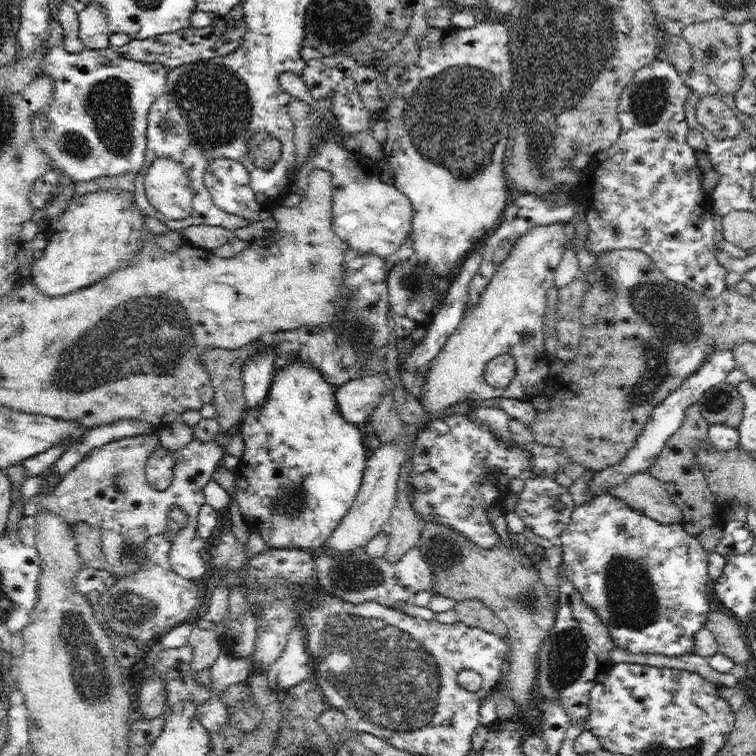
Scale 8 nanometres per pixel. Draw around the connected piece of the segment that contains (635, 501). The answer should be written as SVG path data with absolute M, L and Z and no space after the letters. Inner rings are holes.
M649 471L628 475L626 480L609 488L607 492L660 524L671 525L682 520L682 511L672 502L664 483Z

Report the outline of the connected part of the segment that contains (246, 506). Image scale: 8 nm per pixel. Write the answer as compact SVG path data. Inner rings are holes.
M296 358L274 370L266 402L247 408L241 421L244 450L239 458L240 465L233 472L236 486L231 498L238 503L246 526L260 533L264 547L319 551L352 508L369 451L362 441L362 432L341 415L335 392L336 387L328 384L315 368L301 364Z

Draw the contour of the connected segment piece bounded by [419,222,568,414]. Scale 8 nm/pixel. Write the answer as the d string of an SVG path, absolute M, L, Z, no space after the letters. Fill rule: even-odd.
M553 223L541 227L531 227L524 236L513 244L506 260L496 269L492 280L485 286L478 306L467 306L463 319L458 328L447 338L442 352L431 360L431 367L425 378L423 391L419 401L427 414L438 414L440 410L446 410L452 404L469 400L488 400L498 398L520 399L530 402L535 396L540 382L548 380L549 356L544 348L545 332L544 315L547 308L547 295L549 288L554 287L555 270L565 251L566 223ZM510 353L516 361L516 374L510 380L510 384L503 388L492 388L485 379L485 368L496 355Z

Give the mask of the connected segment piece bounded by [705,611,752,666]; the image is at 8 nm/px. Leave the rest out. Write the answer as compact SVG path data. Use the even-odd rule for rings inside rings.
M712 612L705 622L717 641L718 652L744 666L752 655L746 648L746 635L740 621L731 612Z

